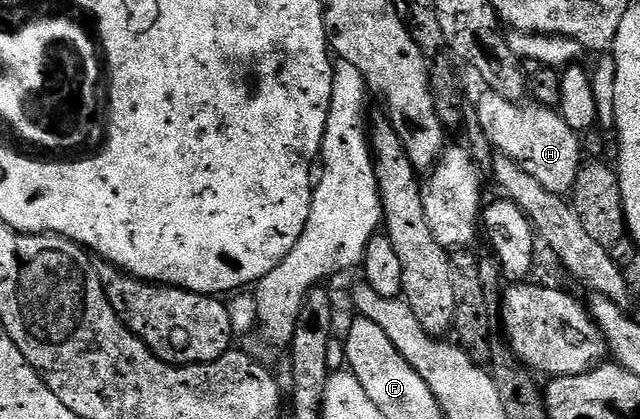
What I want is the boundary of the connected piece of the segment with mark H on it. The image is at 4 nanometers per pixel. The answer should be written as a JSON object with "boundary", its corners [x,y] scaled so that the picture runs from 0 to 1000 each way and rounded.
{"boundary":[[[756,215],[752,222],[750,241],[744,239],[741,251],[747,267],[752,305],[770,356],[783,372],[795,372],[811,401],[822,406],[822,415],[828,415],[828,425],[834,425],[834,434],[853,444],[853,453],[886,470],[903,425],[903,406],[909,389],[909,375],[906,375],[908,327],[902,315],[891,310],[891,301],[884,301],[884,291],[867,258],[850,258],[836,243],[819,246],[792,239],[777,220]]]}

